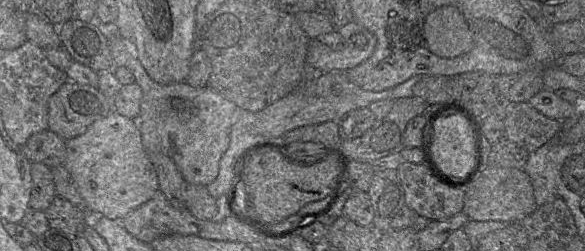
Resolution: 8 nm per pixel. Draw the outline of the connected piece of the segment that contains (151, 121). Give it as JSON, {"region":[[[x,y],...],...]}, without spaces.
{"region":[[[120,37],[109,40],[114,67],[126,67],[142,90],[137,123],[142,145],[149,153],[161,153],[171,158],[188,184],[207,186],[218,176],[220,160],[230,143],[230,131],[238,106],[218,92],[205,87],[193,87],[186,82],[162,85],[152,80],[130,46]]]}

